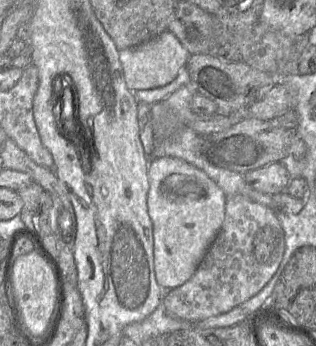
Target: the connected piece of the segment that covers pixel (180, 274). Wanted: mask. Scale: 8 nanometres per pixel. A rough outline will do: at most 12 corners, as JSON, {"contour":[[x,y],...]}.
{"contour":[[175,157],[151,158],[155,278],[194,274],[226,195]]}

